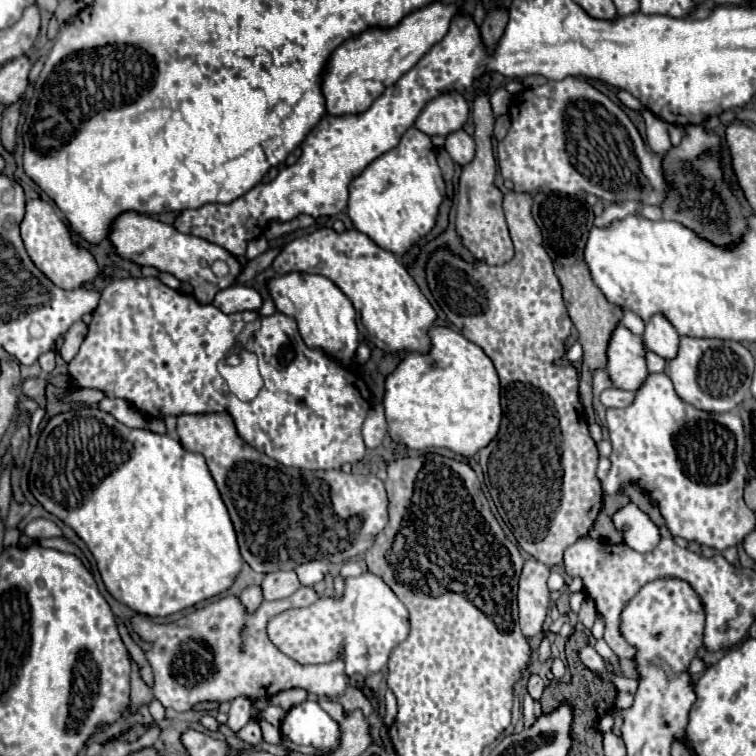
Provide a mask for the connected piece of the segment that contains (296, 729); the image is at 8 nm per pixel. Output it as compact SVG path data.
M305 701L289 709L281 723L281 733L297 745L313 745L319 751L337 747L339 723L333 721L315 701Z

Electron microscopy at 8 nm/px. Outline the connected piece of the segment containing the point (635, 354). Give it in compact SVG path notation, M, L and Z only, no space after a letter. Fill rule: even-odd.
M617 323L609 339L605 371L615 387L627 391L637 391L647 377L643 341L623 323Z

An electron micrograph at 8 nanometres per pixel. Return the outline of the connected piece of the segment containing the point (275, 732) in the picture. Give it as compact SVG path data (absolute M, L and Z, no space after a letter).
M261 721L261 729L263 729L263 741L269 743L269 745L279 745L281 743L281 733L275 725L267 723L267 721Z

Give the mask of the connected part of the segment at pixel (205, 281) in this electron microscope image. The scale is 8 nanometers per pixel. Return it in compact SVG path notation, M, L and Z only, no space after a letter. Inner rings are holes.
M125 211L125 213L121 213L111 223L109 241L111 241L115 253L121 259L133 261L133 263L139 263L139 265L141 265L141 261L145 261L145 265L151 265L151 267L155 267L159 271L165 271L165 273L175 275L181 281L191 283L193 289L195 289L195 293L197 293L195 299L201 305L213 303L213 297L217 295L217 291L233 285L235 277L241 271L241 265L237 263L237 259L233 255L229 255L223 247L219 247L215 243L209 243L205 239L199 239L195 235L179 233L177 229L173 229L173 225L165 225L161 221L151 219L149 215L135 213L135 211ZM215 259L221 259L221 261L225 261L229 265L229 275L225 275L225 277L219 279L213 273L211 267L213 267Z

